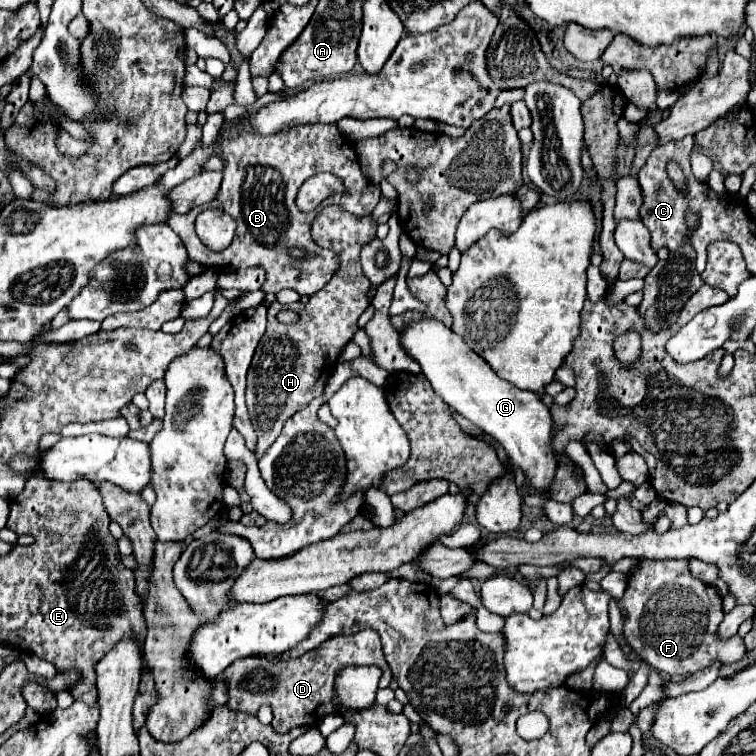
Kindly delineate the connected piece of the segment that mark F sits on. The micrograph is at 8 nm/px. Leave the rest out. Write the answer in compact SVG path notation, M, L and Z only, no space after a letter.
M669 559L669 561L641 561L641 567L629 575L627 591L619 601L621 607L627 609L627 623L623 627L625 639L635 653L639 653L651 667L669 673L673 677L687 677L697 671L711 667L715 661L721 665L731 665L747 657L745 643L739 635L733 639L721 641L717 637L717 627L723 619L723 603L713 585L705 585L699 579L691 577L689 561L685 559Z

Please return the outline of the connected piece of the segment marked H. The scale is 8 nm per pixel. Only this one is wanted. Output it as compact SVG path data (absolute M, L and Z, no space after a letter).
M339 205L321 209L311 225L311 235L315 243L335 251L341 257L341 269L331 277L329 285L325 285L313 295L313 299L309 299L305 309L297 309L297 323L279 323L277 313L285 307L277 301L269 305L267 331L259 341L247 373L247 409L251 423L259 433L259 457L277 439L285 421L293 413L307 407L313 397L319 397L323 393L327 377L333 371L333 363L337 361L341 349L353 339L357 331L357 319L369 307L367 291L371 285L361 271L359 253L367 241L375 239L375 231L377 221L373 215L357 217Z

